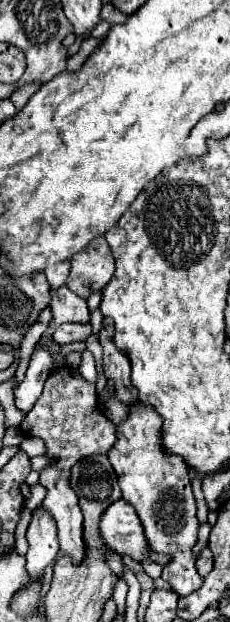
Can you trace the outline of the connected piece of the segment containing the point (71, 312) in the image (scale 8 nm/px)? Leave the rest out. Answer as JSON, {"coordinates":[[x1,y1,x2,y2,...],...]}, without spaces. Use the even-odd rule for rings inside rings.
{"coordinates":[[62,285,60,289,52,289,50,309,52,309,54,317,52,317,52,323,50,323,48,331,45,331,39,343,52,347,52,357,55,359,60,352,60,345,52,340,54,329,60,327,62,323,68,323,68,321,88,323,90,321,90,311,86,307,86,301,82,297,74,295,66,285]]}

